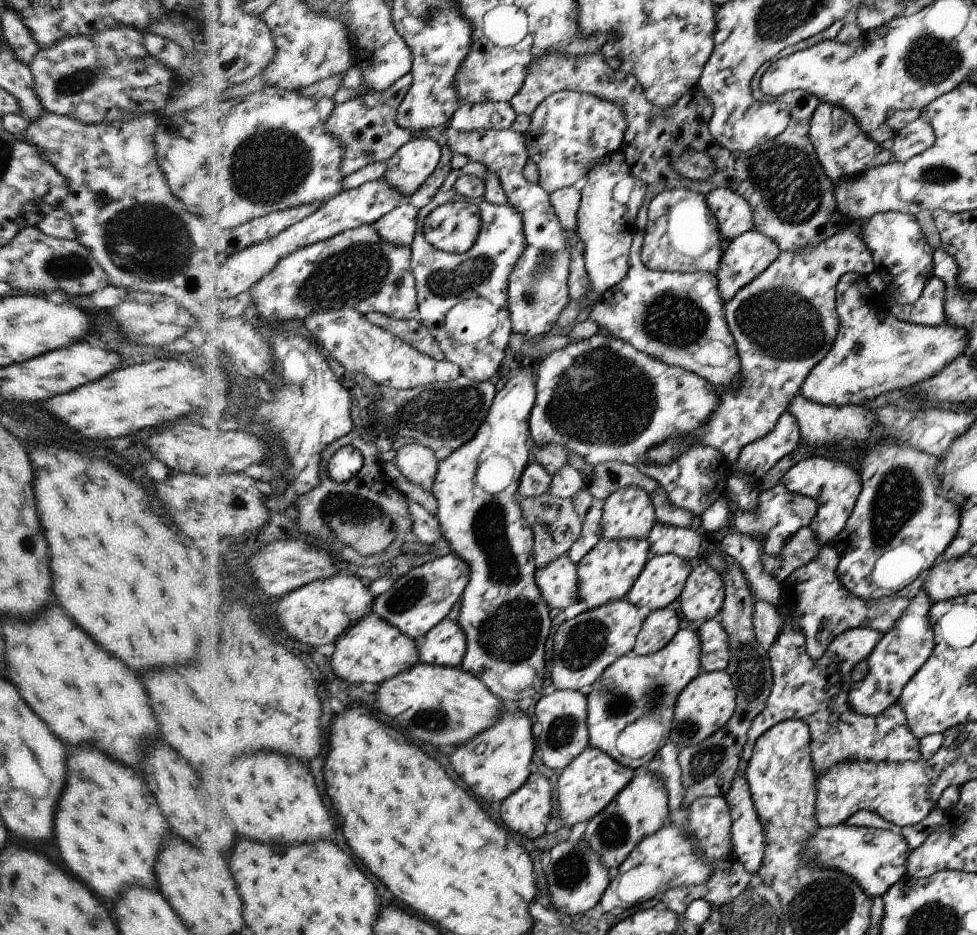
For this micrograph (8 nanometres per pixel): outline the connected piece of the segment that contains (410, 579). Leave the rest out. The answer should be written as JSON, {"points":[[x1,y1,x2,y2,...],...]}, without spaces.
{"points":[[449,552,402,576,388,592,376,599,374,611,401,628,403,633,418,640,422,636,426,637,431,630,450,616,470,580,471,569,468,568,468,564,456,553]]}

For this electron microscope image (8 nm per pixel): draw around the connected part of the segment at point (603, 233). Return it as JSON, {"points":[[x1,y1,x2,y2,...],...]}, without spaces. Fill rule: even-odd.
{"points":[[620,148,609,153,607,159,598,161,580,185,582,198,577,212,576,236,580,240,586,272,593,288,582,306,594,304,601,294,622,281,630,270,631,244,639,231,635,223,636,213,647,195,647,184,631,173,632,165,624,152]]}

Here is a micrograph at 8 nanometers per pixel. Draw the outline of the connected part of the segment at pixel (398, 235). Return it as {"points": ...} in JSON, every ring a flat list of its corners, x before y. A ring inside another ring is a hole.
{"points":[[407,200,375,225,389,243,411,247,420,230,420,217,421,210,411,200]]}

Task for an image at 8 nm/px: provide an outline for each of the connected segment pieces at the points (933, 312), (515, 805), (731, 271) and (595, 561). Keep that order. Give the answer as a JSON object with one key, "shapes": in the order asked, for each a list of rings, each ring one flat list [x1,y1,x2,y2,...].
{"shapes":[[[937,276,928,279,922,296,916,302,899,305,890,304,891,311,901,321,917,325,938,326,946,324,944,303,946,285]],[[540,773,532,776,500,804,500,816,504,824,528,838,538,838,546,832,552,812,552,786,550,780]],[[756,228,745,232,738,239,732,239,729,242,728,248,723,253,719,270,715,274,718,279,718,288,725,304,729,300,732,300,733,296,736,296,740,290,746,287,747,284,750,284,758,275,771,268,775,260,779,258,781,252,776,241,756,230]],[[601,538,595,548,578,564,580,610,591,611,612,601,624,599,644,570,650,549,647,539]]]}

